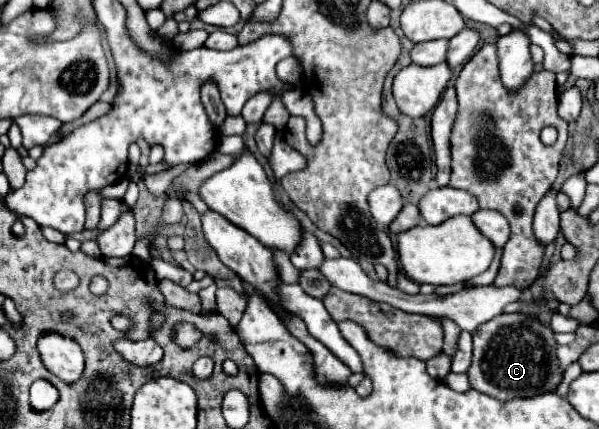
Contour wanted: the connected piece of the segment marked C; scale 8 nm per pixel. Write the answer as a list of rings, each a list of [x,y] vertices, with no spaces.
[[[501,314],[473,332],[473,362],[467,372],[471,388],[497,400],[555,392],[563,380],[551,326],[531,314]]]

